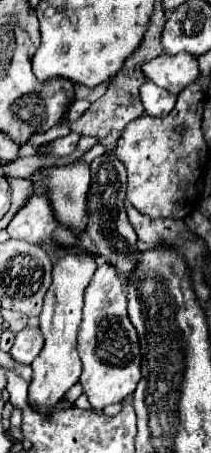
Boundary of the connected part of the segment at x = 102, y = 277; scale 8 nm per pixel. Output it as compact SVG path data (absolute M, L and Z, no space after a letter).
M103 260L93 274L93 280L85 288L83 320L79 326L77 350L83 362L83 374L79 378L83 392L93 408L101 410L109 404L121 402L135 392L137 380L141 380L141 350L137 332L127 316L125 282L117 276L117 268Z

